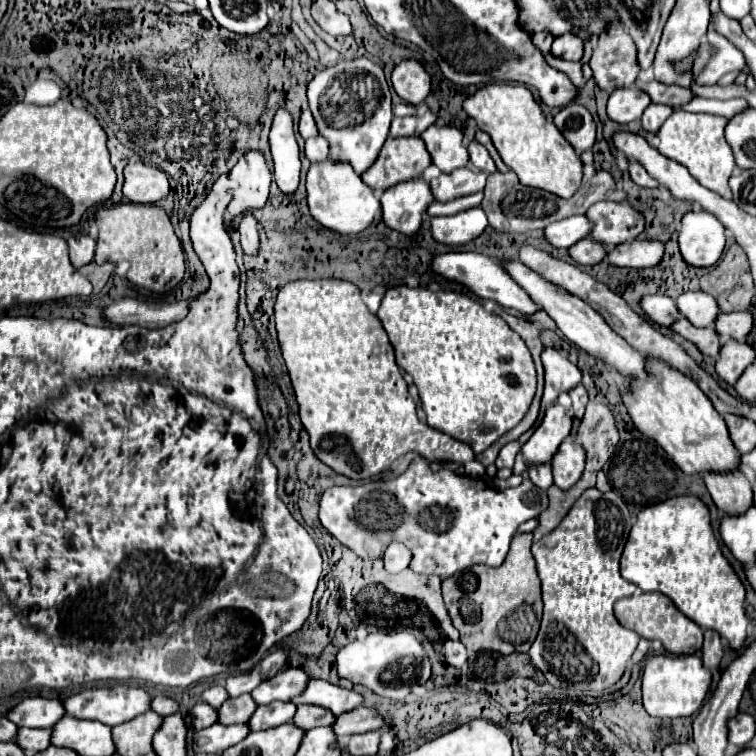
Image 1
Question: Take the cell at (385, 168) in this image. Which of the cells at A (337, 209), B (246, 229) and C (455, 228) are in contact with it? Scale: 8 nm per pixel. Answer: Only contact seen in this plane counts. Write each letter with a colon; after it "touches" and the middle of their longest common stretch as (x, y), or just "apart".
A: touches (368, 185)
B: apart
C: apart

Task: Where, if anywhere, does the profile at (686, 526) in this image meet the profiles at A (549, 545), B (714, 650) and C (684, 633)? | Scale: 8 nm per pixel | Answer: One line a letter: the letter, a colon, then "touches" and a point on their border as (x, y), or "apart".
A: touches (620, 558)
B: touches (717, 632)
C: touches (674, 605)

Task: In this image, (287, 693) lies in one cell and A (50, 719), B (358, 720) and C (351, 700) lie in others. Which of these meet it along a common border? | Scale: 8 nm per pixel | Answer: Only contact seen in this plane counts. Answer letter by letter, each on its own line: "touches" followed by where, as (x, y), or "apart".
A: apart
B: apart
C: touches (304, 690)

